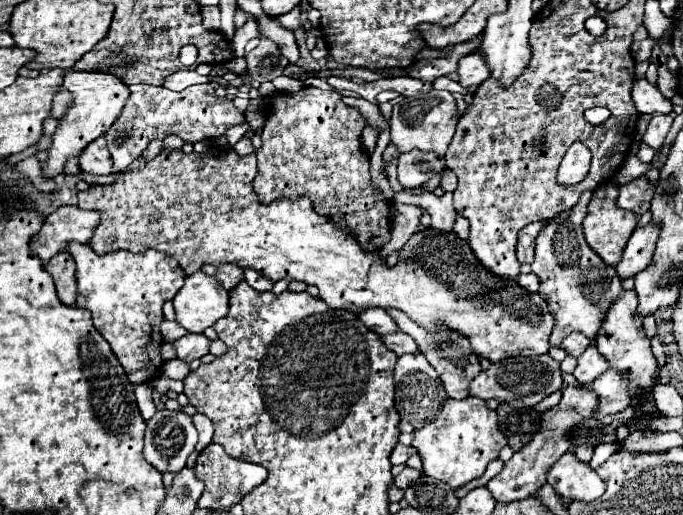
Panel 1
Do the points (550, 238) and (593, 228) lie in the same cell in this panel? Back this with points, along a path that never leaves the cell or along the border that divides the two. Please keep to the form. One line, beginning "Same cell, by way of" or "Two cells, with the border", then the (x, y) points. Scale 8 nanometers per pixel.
Two cells, with the border (593, 191), (592, 199), (587, 207), (586, 217), (582, 222), (583, 233), (588, 246), (608, 266), (615, 267)

